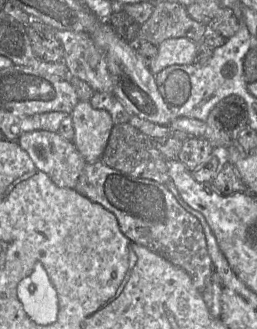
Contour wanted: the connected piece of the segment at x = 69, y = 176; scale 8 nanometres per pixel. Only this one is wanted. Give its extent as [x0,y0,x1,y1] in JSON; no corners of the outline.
[17,132,87,188]

